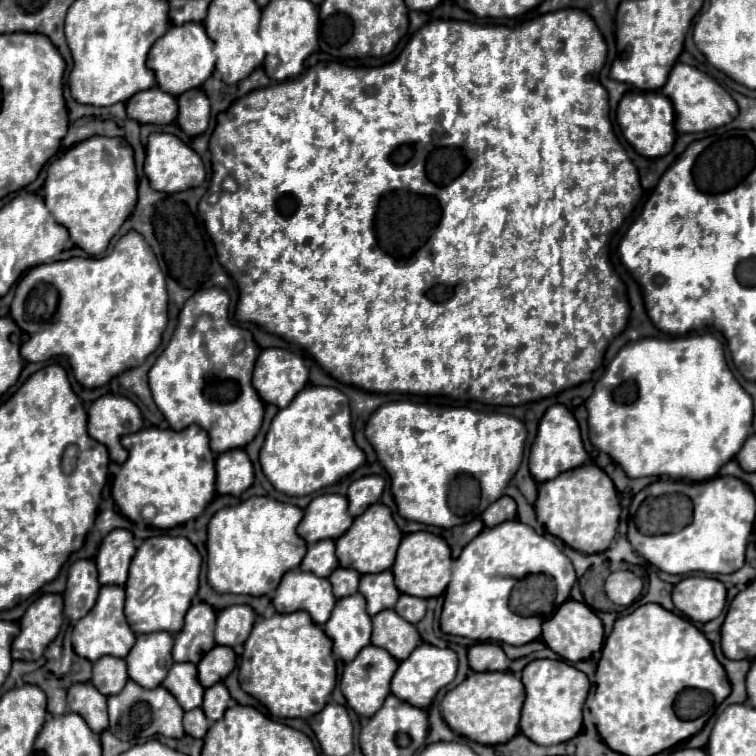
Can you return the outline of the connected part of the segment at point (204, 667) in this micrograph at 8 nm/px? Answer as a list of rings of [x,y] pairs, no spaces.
[[[215,646],[203,660],[197,664],[199,668],[199,682],[209,688],[211,684],[223,682],[225,676],[235,668],[235,652],[227,646]]]

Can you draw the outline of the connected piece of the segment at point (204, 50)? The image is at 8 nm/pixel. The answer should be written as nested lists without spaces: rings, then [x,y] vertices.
[[[187,22],[183,26],[173,26],[167,30],[165,36],[161,36],[147,58],[147,66],[155,72],[157,86],[165,92],[171,92],[173,96],[179,96],[191,88],[199,88],[215,70],[215,54],[211,38],[207,36],[203,24],[199,22]]]

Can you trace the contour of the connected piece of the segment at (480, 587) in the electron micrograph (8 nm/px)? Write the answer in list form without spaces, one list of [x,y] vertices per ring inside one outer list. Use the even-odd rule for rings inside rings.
[[[509,520],[495,528],[483,528],[453,562],[453,576],[447,586],[441,612],[441,630],[445,634],[465,636],[479,642],[505,642],[513,646],[537,640],[541,636],[539,616],[525,618],[513,614],[509,610],[509,592],[515,580],[539,572],[555,578],[555,604],[563,604],[569,598],[577,576],[571,560],[551,540],[539,536],[531,526],[519,520]]]

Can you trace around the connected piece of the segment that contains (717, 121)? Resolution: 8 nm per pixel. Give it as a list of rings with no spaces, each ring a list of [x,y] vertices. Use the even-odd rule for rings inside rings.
[[[677,62],[673,66],[667,84],[661,88],[661,94],[667,96],[673,102],[673,108],[677,110],[675,128],[679,134],[715,130],[719,126],[729,124],[739,114],[735,100],[713,78],[709,78],[705,72],[701,72],[689,64],[683,64],[683,62]]]

